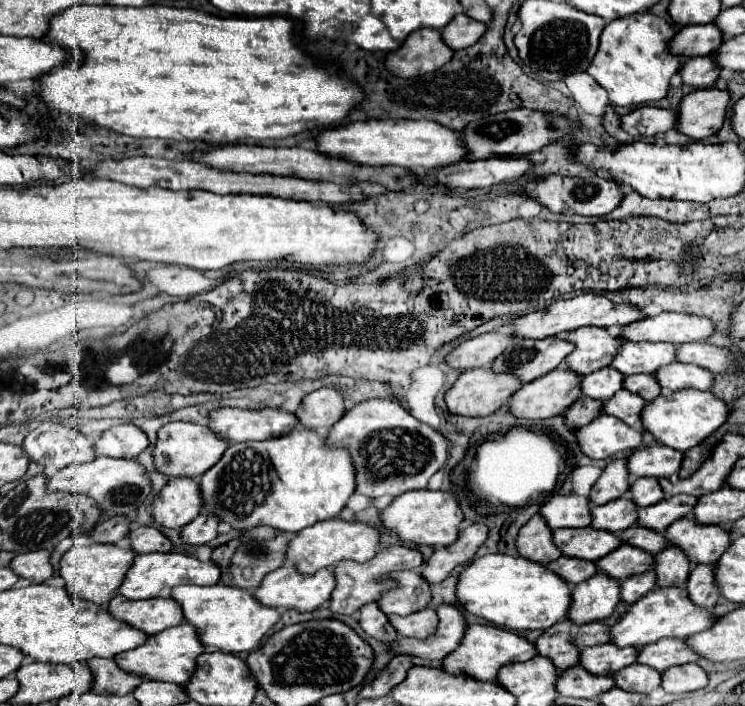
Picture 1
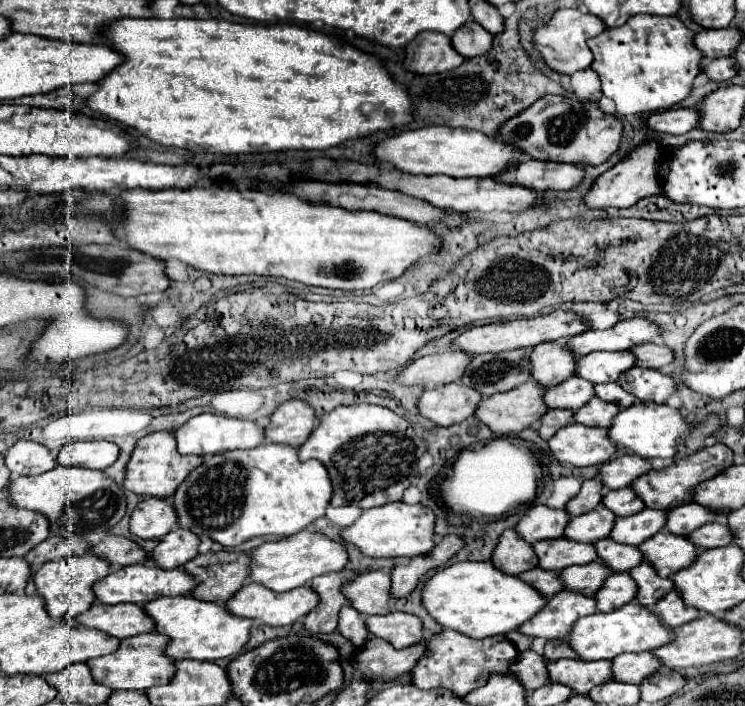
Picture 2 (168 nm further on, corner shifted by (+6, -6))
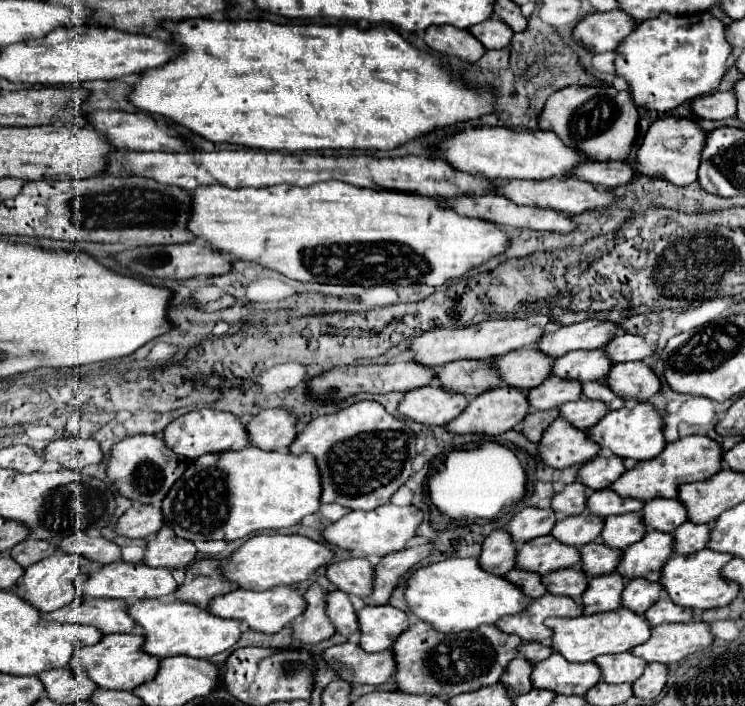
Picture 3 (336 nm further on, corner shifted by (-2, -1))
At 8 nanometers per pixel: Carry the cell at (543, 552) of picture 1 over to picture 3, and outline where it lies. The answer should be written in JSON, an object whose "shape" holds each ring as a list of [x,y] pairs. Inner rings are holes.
{"shape":[[[494,530],[484,540],[480,564],[484,564],[484,570],[496,576],[506,576],[510,570],[516,568],[516,556],[518,556],[518,548],[510,532]]]}

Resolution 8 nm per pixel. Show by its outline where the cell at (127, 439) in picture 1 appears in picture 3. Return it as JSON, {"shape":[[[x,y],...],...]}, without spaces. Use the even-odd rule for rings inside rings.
{"shape":[[[68,436],[68,438],[50,442],[44,450],[44,458],[54,460],[60,466],[70,468],[70,470],[82,470],[84,466],[100,464],[104,458],[104,452],[100,444],[92,438],[80,440],[80,438]]]}

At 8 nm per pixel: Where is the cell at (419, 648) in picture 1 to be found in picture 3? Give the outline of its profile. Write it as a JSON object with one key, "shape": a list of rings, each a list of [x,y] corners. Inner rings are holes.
{"shape":[[[338,644],[324,652],[324,660],[336,670],[336,674],[356,684],[384,684],[396,674],[396,660],[392,650],[364,652],[360,644]]]}

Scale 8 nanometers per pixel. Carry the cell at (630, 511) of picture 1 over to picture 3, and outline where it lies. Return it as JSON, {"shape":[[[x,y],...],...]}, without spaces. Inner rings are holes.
{"shape":[[[588,512],[558,520],[552,530],[552,536],[564,544],[580,548],[588,542],[594,542],[600,536],[602,528],[604,528],[604,518]]]}

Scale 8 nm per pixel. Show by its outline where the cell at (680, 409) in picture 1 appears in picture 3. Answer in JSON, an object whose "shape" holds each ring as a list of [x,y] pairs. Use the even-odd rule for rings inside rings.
{"shape":[[[650,402],[628,404],[620,410],[608,412],[600,424],[596,424],[596,426],[592,426],[592,430],[588,430],[588,434],[602,448],[612,450],[612,454],[622,456],[622,458],[634,458],[634,460],[652,460],[666,446],[664,418]]]}

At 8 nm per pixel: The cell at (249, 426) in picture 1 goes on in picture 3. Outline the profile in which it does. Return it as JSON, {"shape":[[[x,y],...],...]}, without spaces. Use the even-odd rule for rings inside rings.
{"shape":[[[202,408],[202,410],[188,412],[188,414],[176,418],[174,422],[170,422],[164,428],[164,442],[172,450],[176,450],[176,454],[182,454],[182,456],[194,460],[194,458],[200,458],[202,454],[222,454],[228,450],[242,450],[248,446],[250,436],[248,436],[246,424],[236,414]]]}

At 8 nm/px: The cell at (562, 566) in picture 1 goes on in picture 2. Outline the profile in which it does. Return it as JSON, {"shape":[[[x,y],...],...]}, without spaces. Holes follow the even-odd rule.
{"shape":[[[536,567],[532,571],[524,571],[524,575],[518,575],[518,577],[522,577],[528,585],[532,585],[536,591],[540,591],[540,595],[544,595],[544,599],[562,591],[562,581],[558,579],[558,575],[554,571],[544,571],[544,569]]]}

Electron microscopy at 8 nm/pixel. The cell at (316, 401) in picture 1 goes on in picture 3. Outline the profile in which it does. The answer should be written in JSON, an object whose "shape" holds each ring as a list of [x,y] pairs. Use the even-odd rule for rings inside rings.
{"shape":[[[272,408],[272,410],[262,410],[258,416],[254,416],[246,424],[246,430],[250,434],[250,444],[260,446],[262,450],[284,452],[298,436],[296,424],[298,424],[296,414],[284,408]]]}

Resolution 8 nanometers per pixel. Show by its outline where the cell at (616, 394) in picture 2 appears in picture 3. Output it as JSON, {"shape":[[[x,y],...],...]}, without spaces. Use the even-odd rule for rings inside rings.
{"shape":[[[586,382],[586,384],[582,386],[582,394],[584,394],[586,398],[606,402],[608,410],[616,410],[616,408],[622,408],[622,406],[624,406],[624,400],[618,398],[618,396],[610,390],[610,386],[606,386],[606,384],[602,384],[602,382]]]}

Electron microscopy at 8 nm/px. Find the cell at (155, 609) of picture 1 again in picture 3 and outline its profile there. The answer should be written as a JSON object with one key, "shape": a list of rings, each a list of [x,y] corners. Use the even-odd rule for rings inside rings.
{"shape":[[[78,598],[76,602],[70,602],[68,606],[44,614],[46,620],[54,622],[68,622],[68,624],[90,624],[98,628],[102,634],[114,634],[114,632],[132,632],[136,630],[136,622],[128,618],[128,604],[124,600],[84,600]]]}

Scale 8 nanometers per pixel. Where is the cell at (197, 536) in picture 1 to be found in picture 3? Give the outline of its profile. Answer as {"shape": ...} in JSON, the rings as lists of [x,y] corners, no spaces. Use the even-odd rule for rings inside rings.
{"shape":[[[162,528],[148,540],[144,562],[148,566],[188,566],[196,558],[196,546],[190,540],[178,538],[172,528]]]}

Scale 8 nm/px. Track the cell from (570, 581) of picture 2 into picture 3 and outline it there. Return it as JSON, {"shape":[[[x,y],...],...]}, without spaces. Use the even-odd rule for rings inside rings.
{"shape":[[[574,566],[574,568],[554,570],[552,574],[542,576],[542,582],[548,586],[548,592],[552,594],[570,596],[570,598],[580,600],[582,594],[588,590],[590,576],[584,570],[580,570],[580,566]]]}

